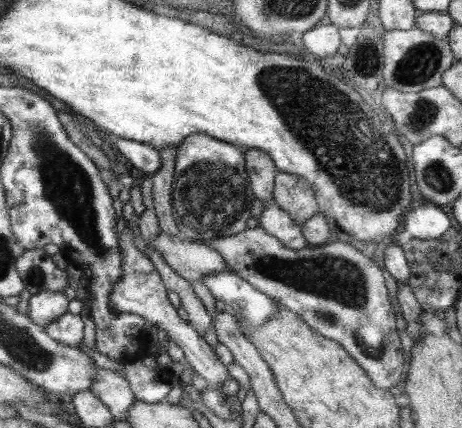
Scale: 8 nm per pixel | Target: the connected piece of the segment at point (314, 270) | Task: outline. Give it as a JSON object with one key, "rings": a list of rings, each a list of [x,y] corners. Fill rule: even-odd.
{"rings":[[[259,226],[256,228],[247,228],[232,236],[215,239],[206,238],[196,241],[204,243],[206,246],[214,247],[216,251],[219,251],[219,253],[223,255],[223,261],[227,262],[232,272],[236,273],[239,278],[243,278],[246,282],[254,286],[254,288],[257,288],[260,292],[269,296],[269,298],[272,298],[272,300],[282,303],[285,307],[288,307],[288,310],[295,311],[296,314],[299,314],[300,318],[304,319],[304,322],[308,323],[308,326],[311,326],[312,330],[316,331],[318,334],[324,335],[326,338],[339,342],[340,346],[343,346],[351,357],[355,358],[356,362],[359,363],[365,371],[368,371],[368,374],[372,374],[371,380],[376,388],[389,390],[390,387],[398,386],[400,380],[402,380],[402,372],[404,372],[404,352],[398,352],[398,350],[402,350],[402,344],[400,344],[400,338],[398,338],[398,334],[396,334],[396,316],[394,316],[392,304],[390,304],[390,300],[388,300],[388,290],[386,290],[386,286],[384,286],[384,276],[382,276],[382,270],[376,266],[376,263],[380,264],[380,262],[368,260],[366,256],[362,256],[362,254],[358,252],[358,249],[352,248],[351,244],[340,241],[334,241],[329,244],[326,243],[325,245],[306,246],[300,250],[292,250],[291,247],[280,242],[275,235],[268,234],[266,230]]]}

